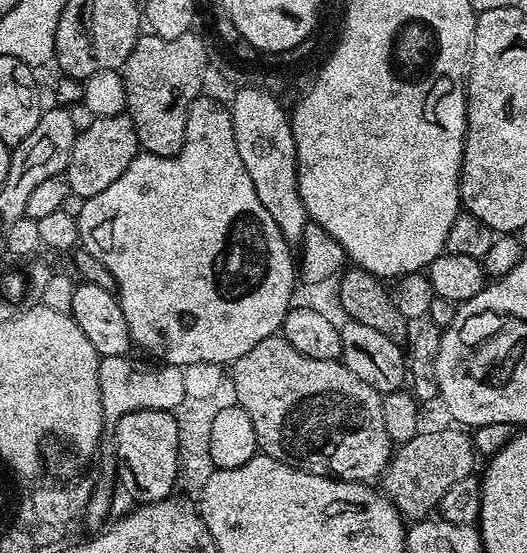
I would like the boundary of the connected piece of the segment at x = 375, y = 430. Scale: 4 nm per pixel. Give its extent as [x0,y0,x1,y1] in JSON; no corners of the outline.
[231,334,391,481]

